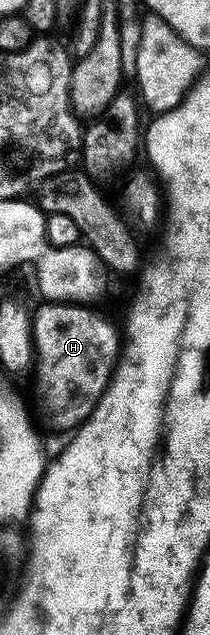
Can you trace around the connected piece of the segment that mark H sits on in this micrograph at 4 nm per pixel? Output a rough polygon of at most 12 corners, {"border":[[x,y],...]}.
{"border":[[94,307],[35,316],[39,412],[70,433],[97,406],[121,340]]}

